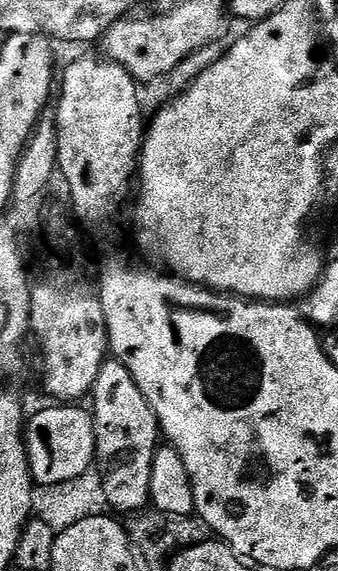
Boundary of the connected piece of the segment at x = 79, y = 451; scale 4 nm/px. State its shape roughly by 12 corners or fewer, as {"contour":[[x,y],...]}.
{"contour":[[76,403],[27,418],[37,486],[93,468],[94,419]]}

